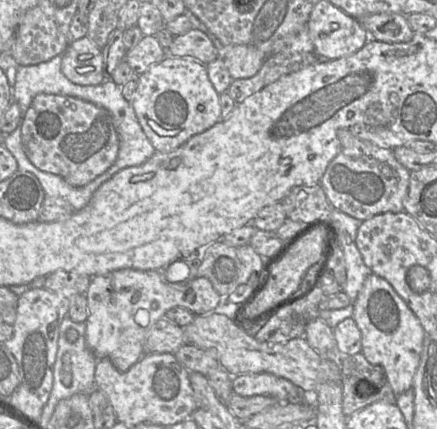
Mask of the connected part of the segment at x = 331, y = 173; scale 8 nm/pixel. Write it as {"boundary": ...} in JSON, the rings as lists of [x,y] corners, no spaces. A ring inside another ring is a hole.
{"boundary":[[[355,136],[343,140],[342,150],[329,163],[320,184],[331,206],[360,221],[377,214],[404,211],[410,171],[395,158],[392,149],[379,148]]]}

